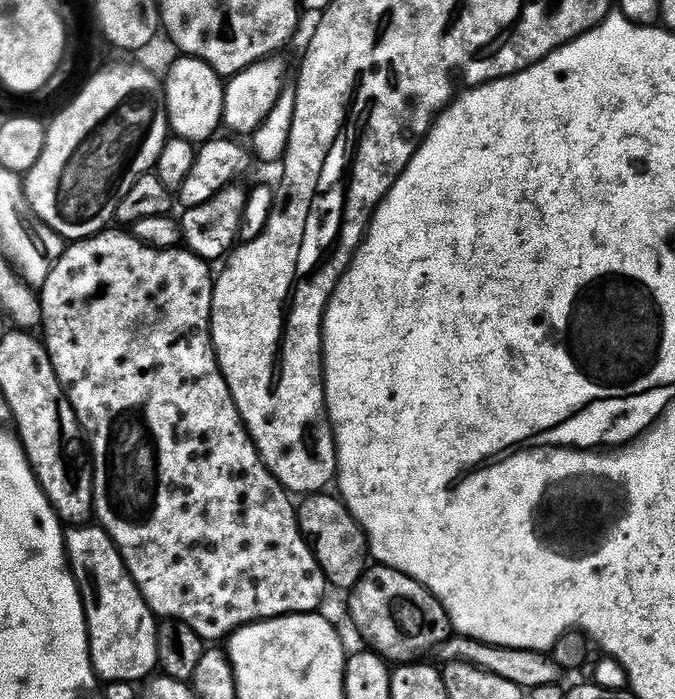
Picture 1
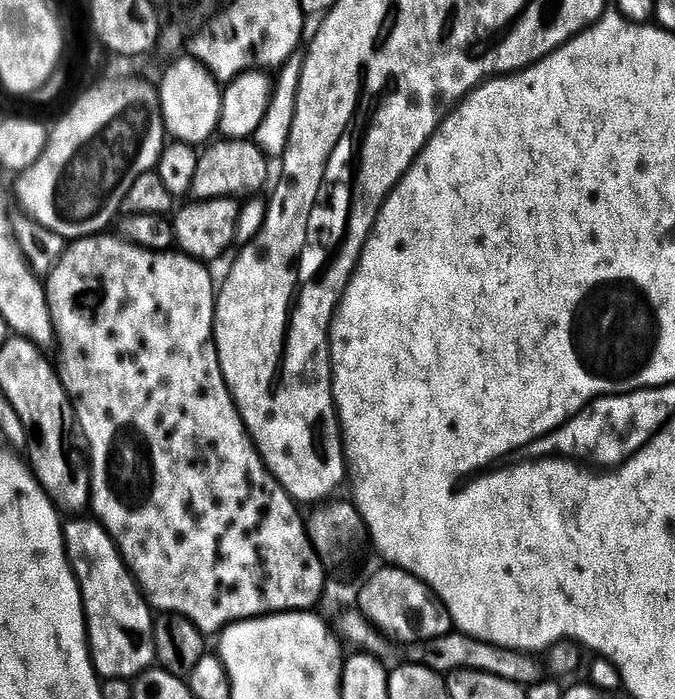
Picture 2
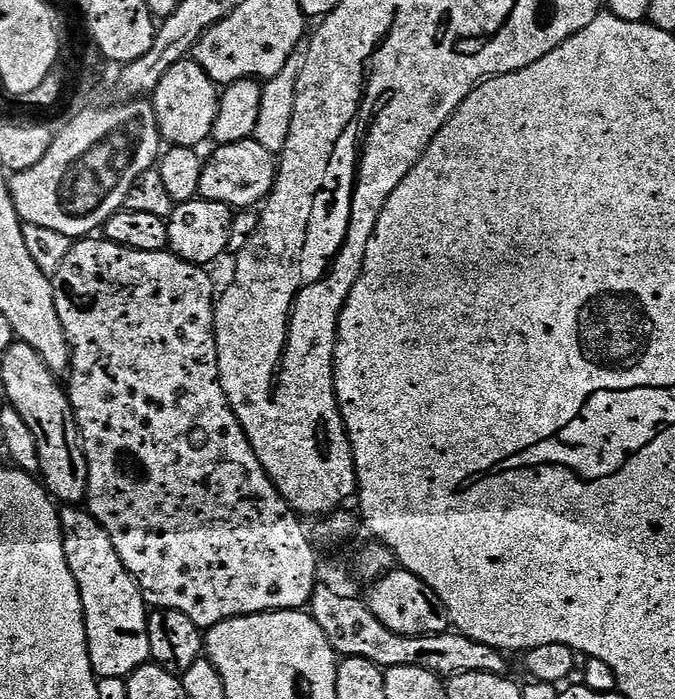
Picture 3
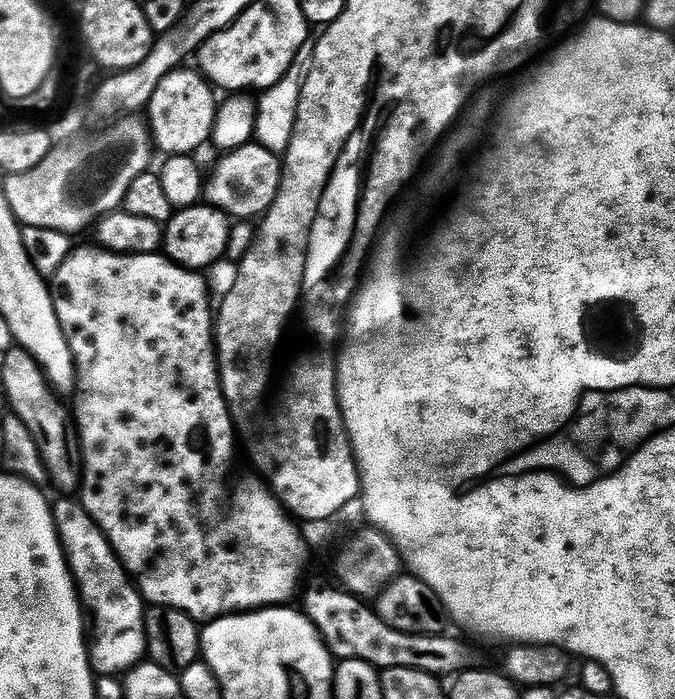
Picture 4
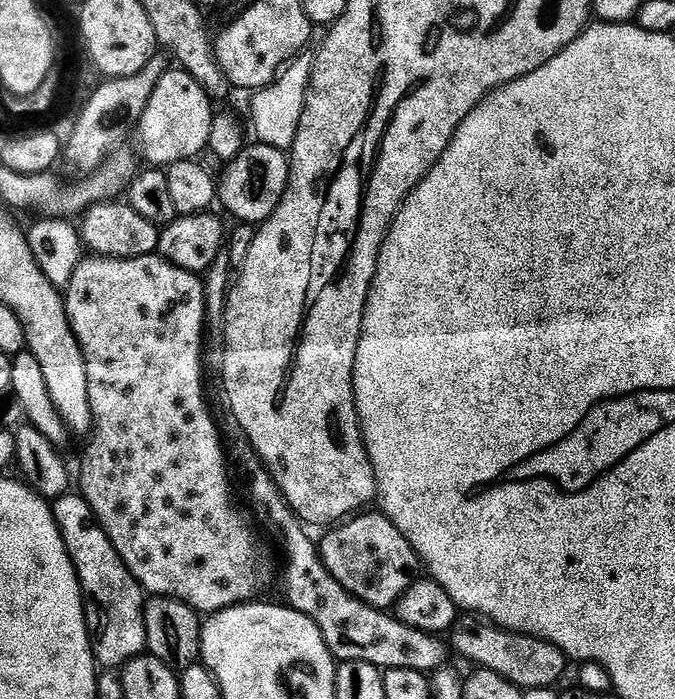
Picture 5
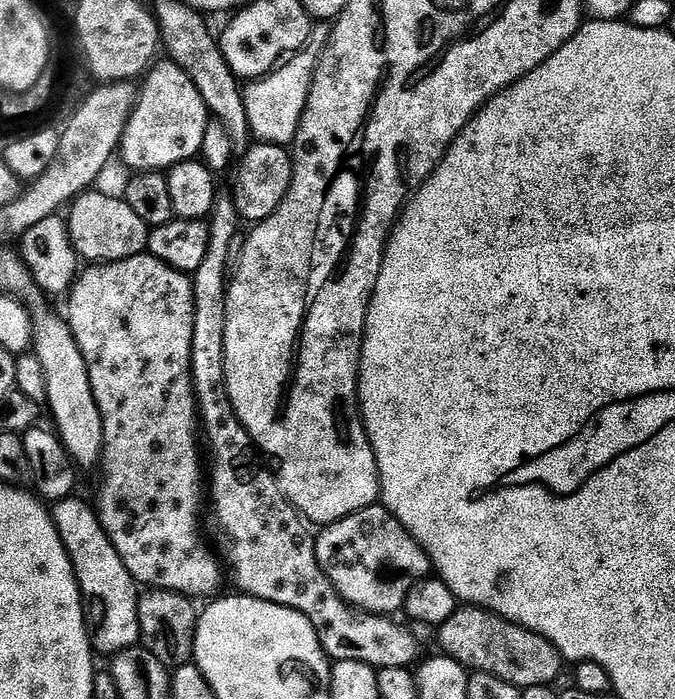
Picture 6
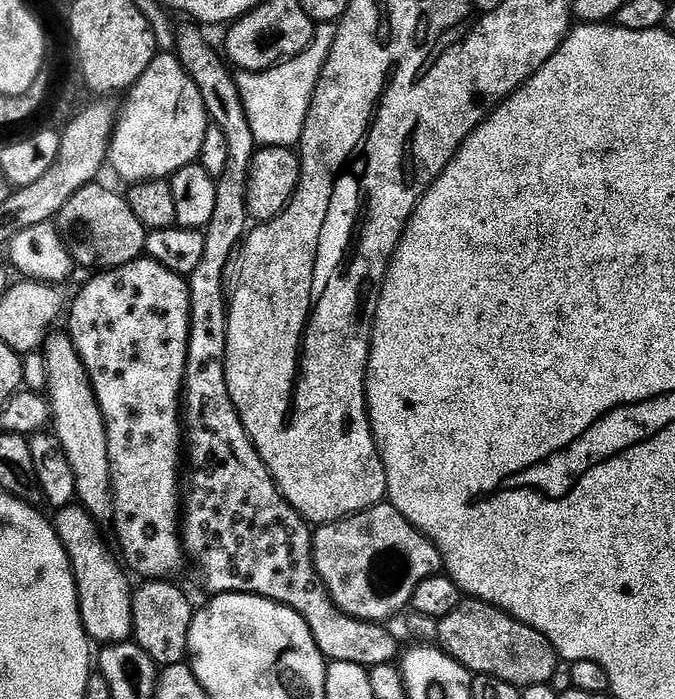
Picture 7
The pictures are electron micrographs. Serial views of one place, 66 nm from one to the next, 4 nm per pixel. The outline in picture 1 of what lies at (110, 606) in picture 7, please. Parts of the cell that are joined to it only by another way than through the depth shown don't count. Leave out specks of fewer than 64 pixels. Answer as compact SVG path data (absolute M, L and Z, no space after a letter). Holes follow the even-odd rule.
M76 526L67 533L66 551L72 577L80 588L80 597L84 603L84 617L88 623L88 648L92 651L92 668L97 677L104 682L147 681L158 668L158 646L156 645L158 620L144 600L143 594L138 590L116 544L99 526Z

